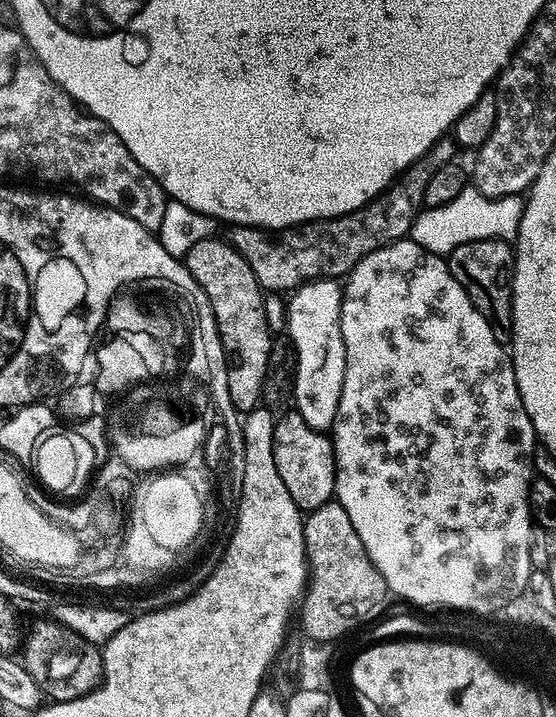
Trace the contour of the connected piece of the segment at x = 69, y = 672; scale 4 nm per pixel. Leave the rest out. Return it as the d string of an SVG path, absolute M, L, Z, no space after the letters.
M55 619L40 620L22 644L24 668L36 679L45 697L53 701L81 700L99 688L104 675L104 657L97 645L71 632Z

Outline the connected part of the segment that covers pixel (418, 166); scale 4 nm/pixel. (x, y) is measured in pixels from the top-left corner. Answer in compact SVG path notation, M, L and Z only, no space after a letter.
M449 138L444 144L438 142L422 159L414 161L408 167L408 184L396 182L381 192L378 200L379 203L384 203L384 209L380 212L384 220L372 220L369 224L364 224L363 215L349 214L311 220L305 224L295 224L293 228L279 230L251 228L242 224L231 229L232 248L238 250L242 258L246 258L250 270L254 270L254 278L258 278L265 293L288 294L311 280L347 277L352 267L366 258L366 254L374 254L374 250L405 239L411 233L416 215L425 207L424 195L427 194L432 179L451 162L455 152L458 152L458 145L454 139Z

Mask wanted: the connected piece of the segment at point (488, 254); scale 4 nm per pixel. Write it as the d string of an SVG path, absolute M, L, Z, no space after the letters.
M475 240L449 252L448 268L458 278L462 290L470 294L470 302L490 322L490 330L494 330L494 338L505 346L512 342L512 265L514 248L507 240Z

